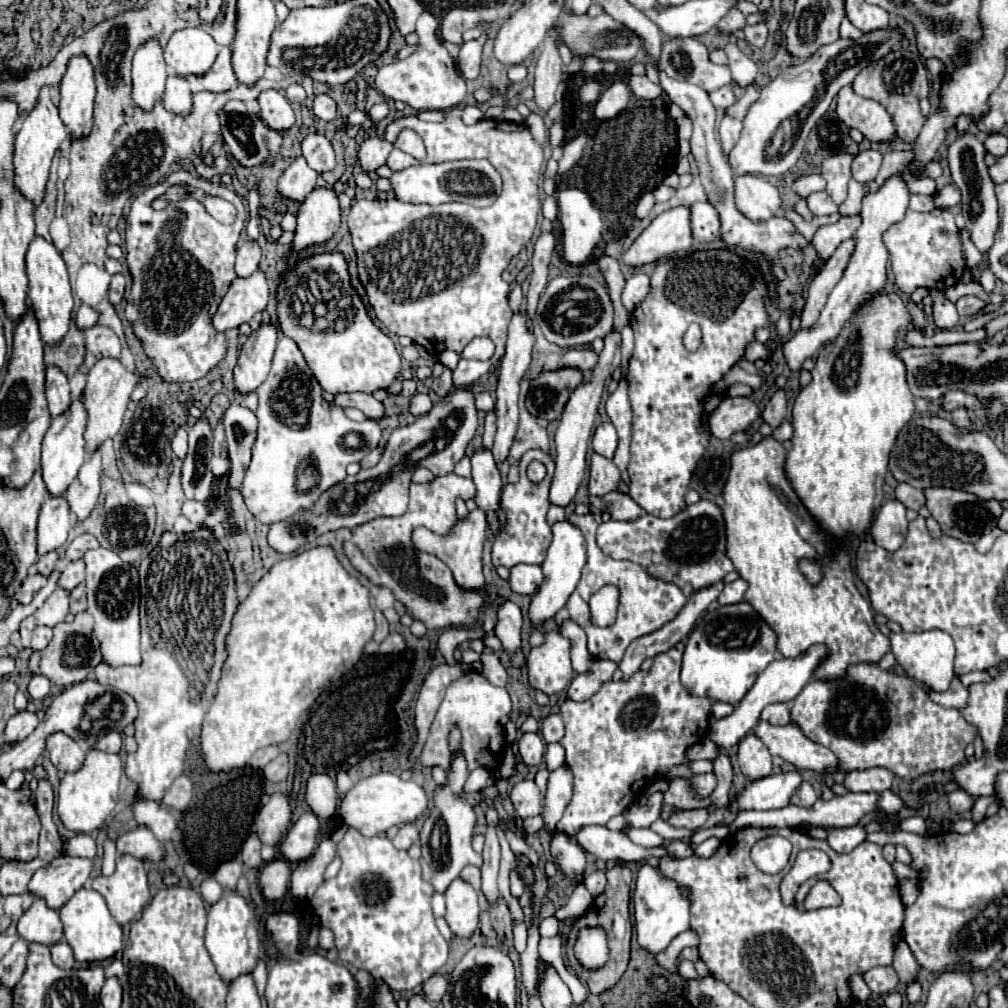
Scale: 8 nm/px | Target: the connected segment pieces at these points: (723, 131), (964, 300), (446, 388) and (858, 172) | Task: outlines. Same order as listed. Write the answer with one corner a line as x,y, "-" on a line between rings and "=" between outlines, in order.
724,116
724,120
720,122
720,142
722,142
722,152
728,154
734,144
738,142
738,136
740,136
740,130
742,130
742,122
740,120
734,120
734,118
728,118
=
962,296
958,302
956,302
956,308
958,308
958,314
960,316
972,316
976,312
980,312
984,308
984,302
976,296
=
444,368
442,376
434,378
432,390
434,390
438,396
442,396
442,398
452,390
452,370
450,370
450,368
=
878,150
860,152
851,165
851,173
858,182
870,182
876,178
882,164
882,154

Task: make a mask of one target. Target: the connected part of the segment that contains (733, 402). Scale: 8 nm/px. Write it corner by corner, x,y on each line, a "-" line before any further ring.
724,398
708,416
710,434
714,438
726,440
734,432
750,428
758,416
760,410
750,398

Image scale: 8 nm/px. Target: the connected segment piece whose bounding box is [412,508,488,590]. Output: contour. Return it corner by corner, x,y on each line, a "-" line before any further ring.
480,508
468,512
466,518
458,518
458,522
452,526
452,530
444,536
434,534
426,528
416,528
412,534
412,542
418,550
424,550
428,554
438,556
440,560
444,560
444,564
454,572
454,578
460,586
476,590
484,586
484,574
482,574
482,546
486,540
486,518
484,512

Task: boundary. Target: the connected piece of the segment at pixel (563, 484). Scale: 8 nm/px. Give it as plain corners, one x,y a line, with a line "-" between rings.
610,332
606,334
604,338
604,350
600,354
600,360
596,364
596,368
592,370
592,378
586,382
586,384
580,384
564,412
562,412
562,418
560,418
560,424
556,428
556,472
554,472
554,478
552,478
552,484
550,484
550,492
548,492
548,500
550,504
554,506
562,506
566,508
580,482
584,480
584,472
586,472
586,452
588,452
588,440
590,440
590,434
592,434
592,426
594,426
594,418
598,414
598,402
602,398
602,390
604,390
604,384
606,384
606,378
610,378
610,374
620,366
620,334
618,332

